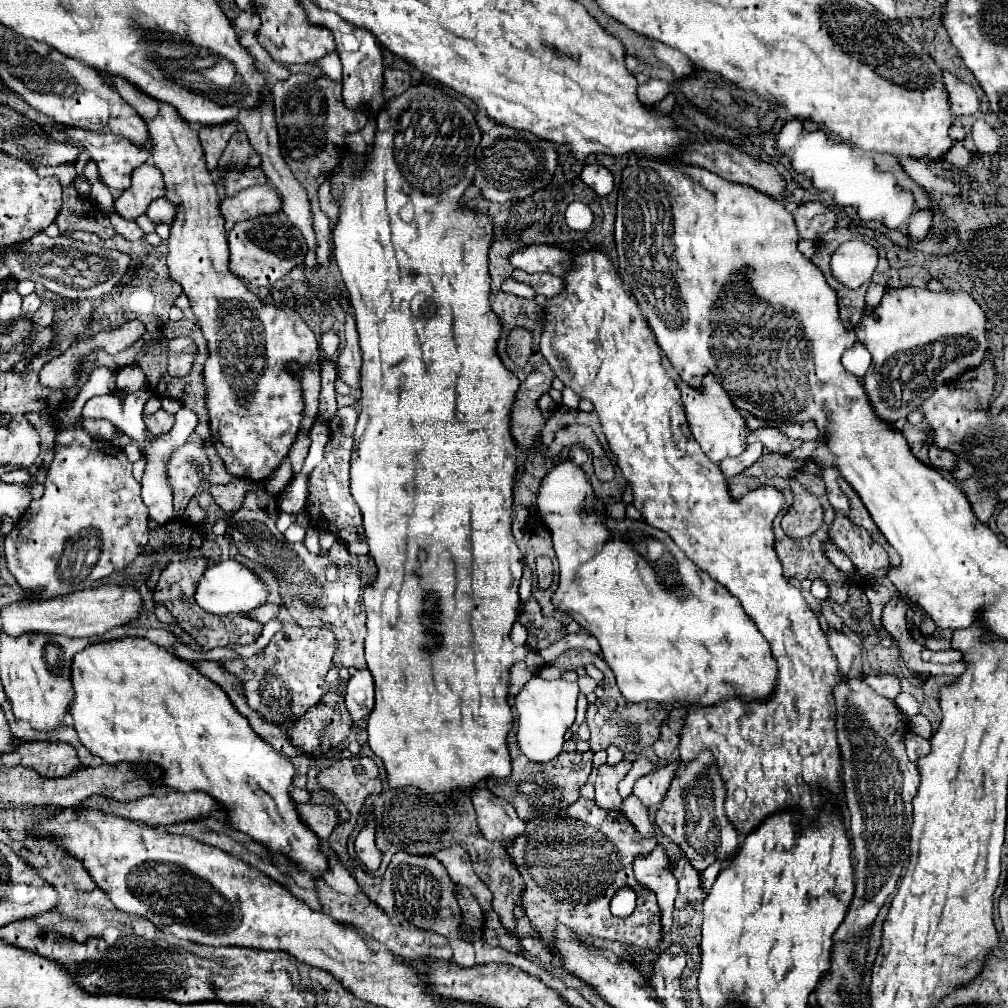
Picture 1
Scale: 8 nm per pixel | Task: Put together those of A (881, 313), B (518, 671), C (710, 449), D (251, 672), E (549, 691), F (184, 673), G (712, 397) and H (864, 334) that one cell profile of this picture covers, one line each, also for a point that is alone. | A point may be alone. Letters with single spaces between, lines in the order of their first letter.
A H
B
C G
D
E
F

